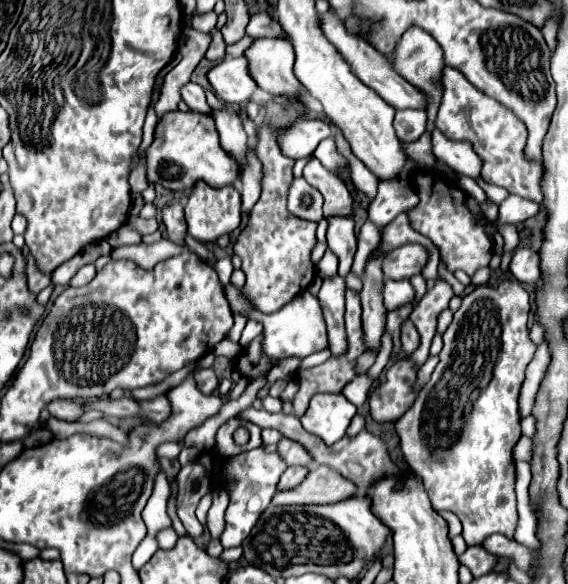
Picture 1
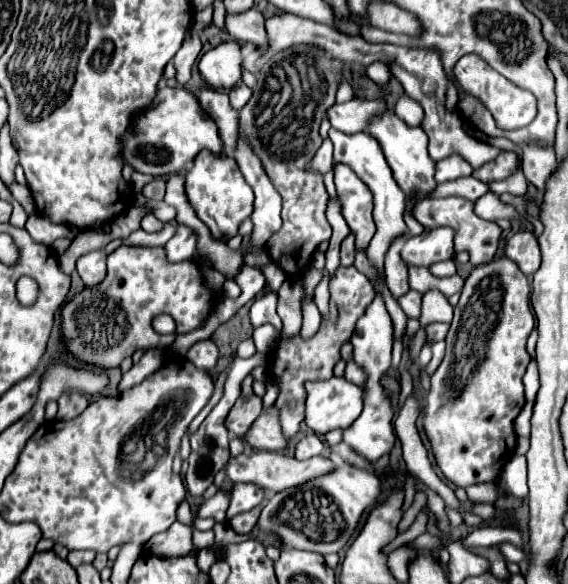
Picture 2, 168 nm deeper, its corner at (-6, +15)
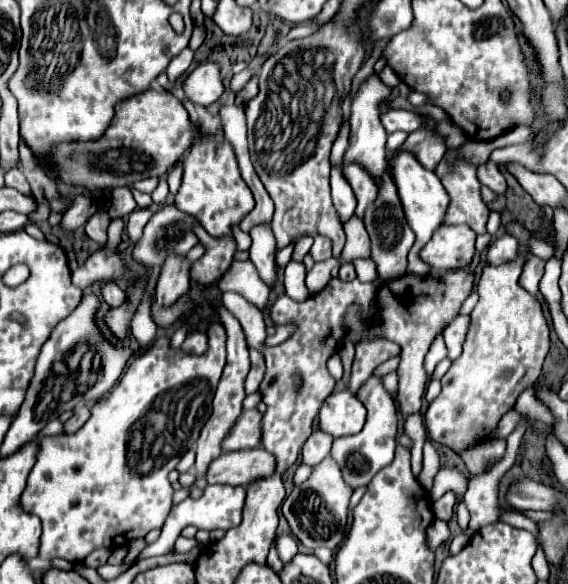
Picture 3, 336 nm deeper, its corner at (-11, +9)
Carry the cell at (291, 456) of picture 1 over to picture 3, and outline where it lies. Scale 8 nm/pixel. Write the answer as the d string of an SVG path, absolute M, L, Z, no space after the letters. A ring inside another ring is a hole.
M245 410L241 418L231 428L231 434L223 440L223 450L247 450L259 448L259 430L261 426L261 412L259 410Z

